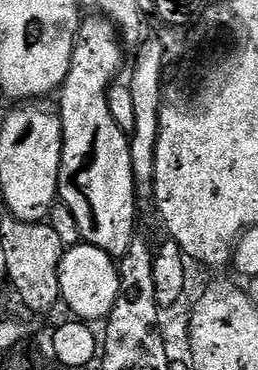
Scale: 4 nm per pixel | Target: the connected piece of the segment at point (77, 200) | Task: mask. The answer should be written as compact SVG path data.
M87 16L80 21L75 34L75 47L65 76L58 91L59 106L57 113L59 123L63 125L63 155L59 169L58 201L67 205L75 226L84 243L101 248L101 252L112 256L122 255L137 235L135 229L135 202L137 191L133 176L133 160L128 135L117 128L113 115L109 112L107 89L116 81L115 73L123 66L124 47L121 45L119 31L114 22L106 16Z

